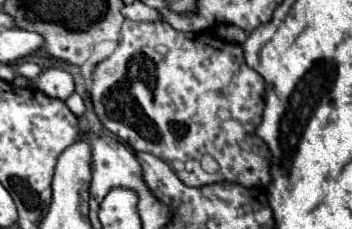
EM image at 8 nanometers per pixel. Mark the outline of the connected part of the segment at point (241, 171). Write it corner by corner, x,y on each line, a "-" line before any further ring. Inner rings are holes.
125,19
117,49
95,67
91,79
91,101
99,121
121,141
129,143
133,151
145,151
161,157
167,165
173,165
177,159
183,161
185,171
177,171
177,177
185,185
203,187
231,181
243,187
265,187
271,181
271,153
255,135
255,127
261,123
261,113
265,107
265,81
245,63
241,49
231,49
225,55
225,51
217,51
206,45
202,38
177,33
161,19
149,23
-
203,155
211,155
219,163
217,173
209,175
201,169

